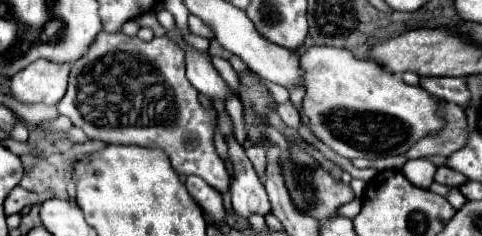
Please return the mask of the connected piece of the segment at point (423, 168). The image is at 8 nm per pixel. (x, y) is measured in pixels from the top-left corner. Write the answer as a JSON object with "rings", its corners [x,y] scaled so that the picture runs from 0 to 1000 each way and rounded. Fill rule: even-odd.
{"rings":[[[863,669],[863,678],[846,678],[834,712],[838,746],[867,797],[892,797],[892,780],[900,771],[900,737],[905,737],[905,703],[888,678],[888,669]]]}

